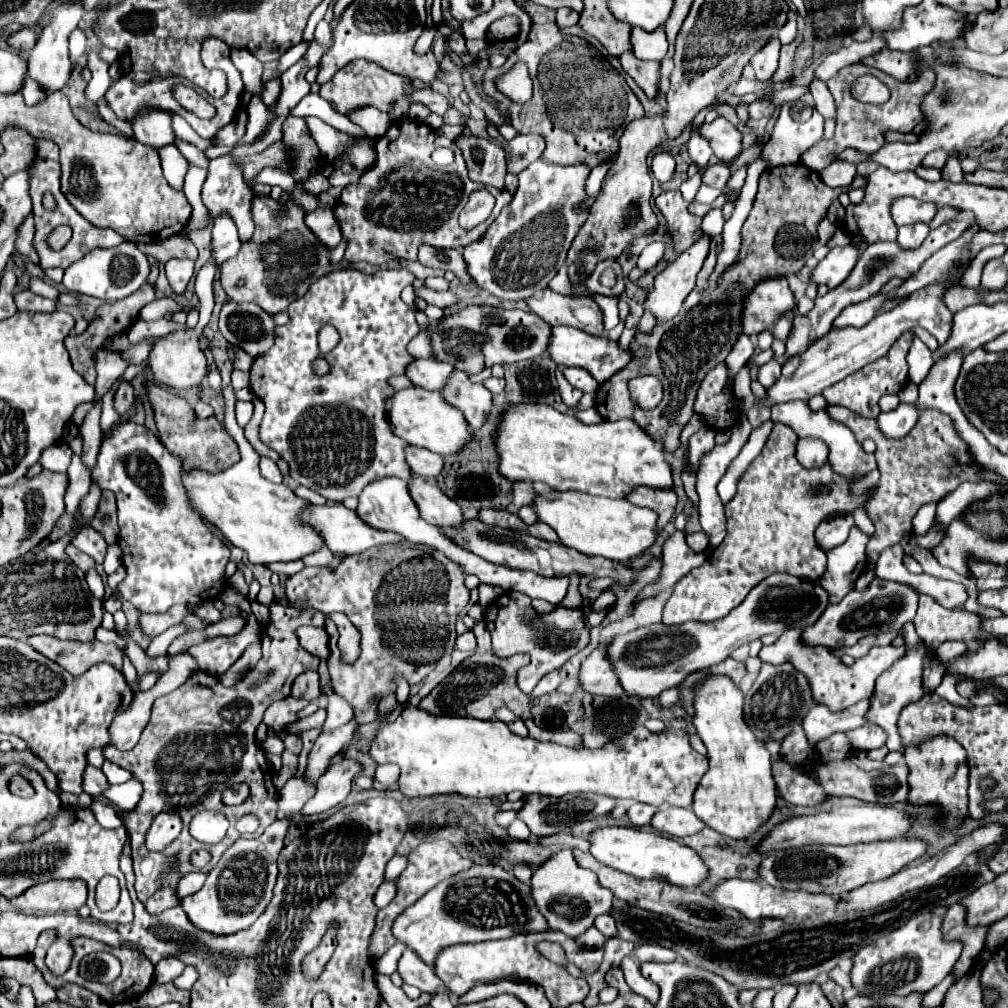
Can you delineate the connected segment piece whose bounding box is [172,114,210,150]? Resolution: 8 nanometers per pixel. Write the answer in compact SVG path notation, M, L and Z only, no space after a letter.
M172 114L172 126L174 126L174 132L176 132L176 136L178 138L182 138L182 140L186 140L186 142L190 142L190 144L196 144L198 148L206 148L206 144L210 144L210 142L206 142L206 140L202 140L194 130L189 126L189 124L177 114Z

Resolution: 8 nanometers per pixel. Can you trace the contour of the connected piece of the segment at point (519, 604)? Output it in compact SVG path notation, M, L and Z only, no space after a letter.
M504 592L494 604L490 604L490 608L486 608L484 620L486 628L490 630L490 636L494 632L492 650L496 656L512 656L520 652L530 654L530 664L518 670L518 686L528 696L532 694L534 686L540 682L542 676L560 668L570 656L580 652L590 640L590 634L582 620L582 610L556 606L550 614L538 616L530 606L530 598L518 592Z

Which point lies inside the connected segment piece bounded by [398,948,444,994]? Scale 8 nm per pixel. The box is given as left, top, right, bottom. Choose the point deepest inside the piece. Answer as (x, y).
(410, 967)

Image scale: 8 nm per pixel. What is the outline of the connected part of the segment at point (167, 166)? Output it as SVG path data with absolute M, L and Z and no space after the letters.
M176 146L158 148L158 154L162 158L162 170L164 170L168 184L176 190L182 190L184 188L184 176L186 176L186 170L190 166L188 160L182 156L182 152Z

